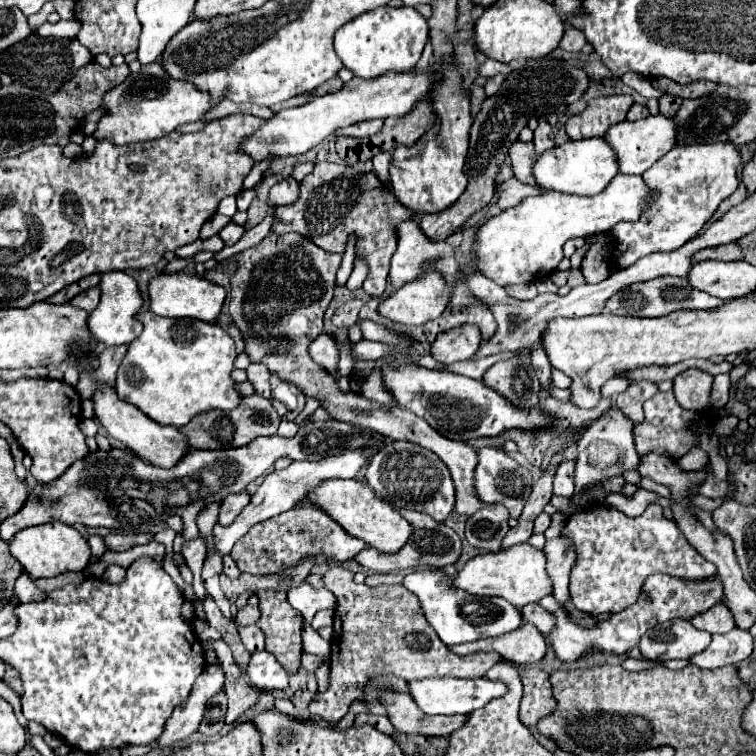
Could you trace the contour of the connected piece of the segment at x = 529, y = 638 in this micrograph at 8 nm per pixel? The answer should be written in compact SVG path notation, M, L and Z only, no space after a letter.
M522 624L518 630L496 638L480 638L470 644L450 646L454 654L474 654L474 652L496 652L500 658L514 664L534 664L546 654L544 636L532 626Z

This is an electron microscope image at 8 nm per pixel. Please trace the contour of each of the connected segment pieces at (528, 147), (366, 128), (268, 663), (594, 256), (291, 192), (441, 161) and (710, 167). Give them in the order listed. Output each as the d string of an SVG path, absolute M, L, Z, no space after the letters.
M516 140L512 146L510 146L510 160L512 160L512 168L514 168L514 176L524 182L524 184L530 184L530 186L538 186L534 174L532 174L532 168L534 168L534 162L538 160L536 152L534 152L534 144L528 142L520 142Z
M368 120L362 124L352 124L346 128L338 128L334 132L334 136L352 136L352 138L364 138L364 136L372 136L382 128L382 120Z
M254 652L246 666L246 674L254 686L260 690L286 690L288 688L288 674L278 664L270 652Z
M606 234L596 236L596 244L592 244L582 260L582 274L588 284L596 284L608 278L608 264L612 260L612 244Z
M288 176L288 178L280 180L276 186L272 186L272 190L268 194L268 202L274 206L294 204L296 198L298 198L298 182L292 176Z
M458 68L450 72L450 80L438 88L434 102L440 102L440 120L414 146L398 146L390 162L390 186L396 198L416 214L440 212L454 204L466 190L464 160L468 152L468 132L472 126L468 92L460 86Z
M732 142L672 148L666 156L652 164L648 172L642 174L646 184L660 192L642 214L642 220L634 224L616 224L610 230L610 234L616 238L614 262L620 266L630 266L642 256L652 252L672 252L698 236L720 202L738 188L736 170L740 162L740 152Z

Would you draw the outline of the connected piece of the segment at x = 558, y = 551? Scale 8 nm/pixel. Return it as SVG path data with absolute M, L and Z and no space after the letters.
M558 534L556 538L548 540L546 546L542 548L546 552L546 558L548 558L548 572L550 572L550 578L554 580L554 598L564 604L568 600L568 580L570 580L570 570L576 562L576 548L574 544Z

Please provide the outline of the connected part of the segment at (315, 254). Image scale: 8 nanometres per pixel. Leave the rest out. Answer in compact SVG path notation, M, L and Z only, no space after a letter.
M268 232L268 236L248 248L242 250L238 254L234 254L230 258L230 262L236 264L236 272L232 274L232 298L230 298L230 316L234 318L236 326L240 328L244 342L246 342L246 352L250 356L252 362L264 362L270 372L278 374L280 378L294 382L298 388L302 388L302 392L306 396L316 396L326 400L322 406L336 418L348 424L356 424L356 426L366 426L372 428L374 432L380 432L392 440L408 440L412 444L418 444L422 448L432 450L434 454L438 454L442 458L442 462L446 462L448 470L452 472L452 480L454 480L454 488L456 488L456 508L454 512L458 512L458 516L472 516L476 514L484 504L476 494L474 488L474 472L476 472L476 464L478 464L478 454L476 450L472 450L470 446L466 446L464 442L456 442L450 438L440 436L438 432L434 432L434 428L430 428L430 424L426 424L426 420L414 416L410 410L406 408L394 408L394 412L386 412L386 408L378 408L378 404L370 404L370 400L362 400L362 396L358 396L356 392L350 394L342 394L336 386L336 382L332 380L332 376L322 370L318 364L314 364L314 360L308 354L308 346L310 342L324 332L324 312L332 300L332 292L334 292L334 278L336 278L336 270L340 266L342 254L330 254L322 248L318 248L312 240L308 240L302 234L290 232L290 234L274 234Z

